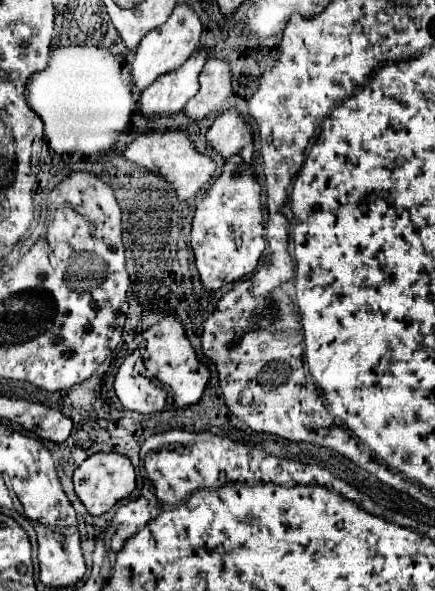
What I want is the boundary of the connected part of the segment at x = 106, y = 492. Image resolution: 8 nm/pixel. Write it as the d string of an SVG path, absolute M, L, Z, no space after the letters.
M118 452L92 454L74 470L74 490L92 516L106 514L116 502L130 496L134 492L134 488L136 488L134 466L130 464L130 460L124 454L118 454Z

